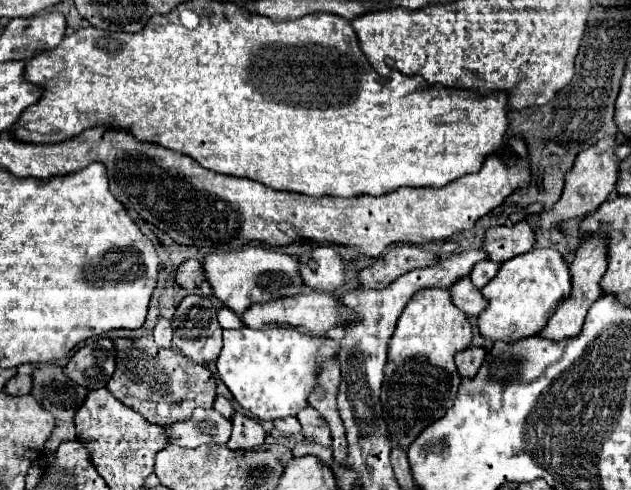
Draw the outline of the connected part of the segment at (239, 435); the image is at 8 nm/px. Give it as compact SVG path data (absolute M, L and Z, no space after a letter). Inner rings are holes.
M236 413L232 417L232 437L226 445L230 449L252 449L262 445L264 437L266 437L266 431L258 421Z

